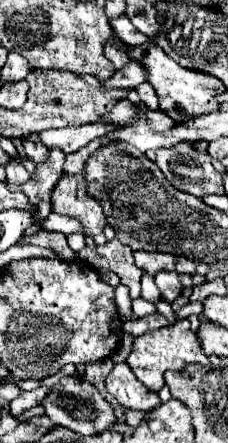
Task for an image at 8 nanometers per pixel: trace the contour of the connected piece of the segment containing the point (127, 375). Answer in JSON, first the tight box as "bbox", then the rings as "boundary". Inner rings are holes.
{"bbox":[106,362,160,412],"boundary":[[[126,362],[114,364],[112,372],[106,376],[106,390],[116,398],[116,402],[128,410],[148,412],[160,404],[158,394],[148,392],[144,384],[136,380]]]}

